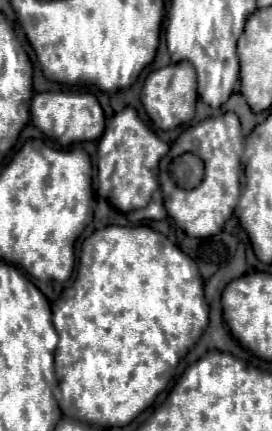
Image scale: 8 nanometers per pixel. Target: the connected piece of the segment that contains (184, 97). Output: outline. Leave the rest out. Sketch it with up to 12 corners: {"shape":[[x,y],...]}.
{"shape":[[188,61],[156,69],[142,105],[160,131],[192,121],[196,71]]}

